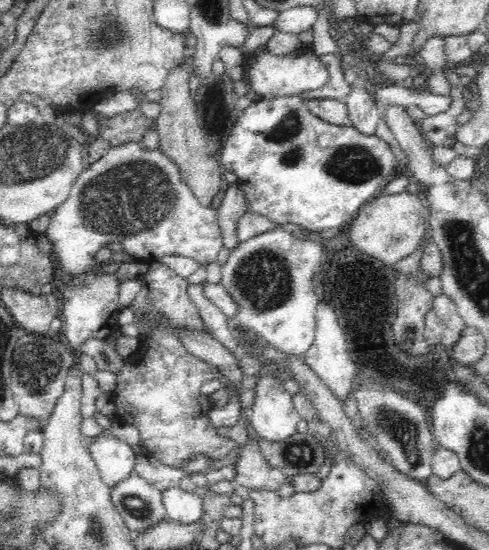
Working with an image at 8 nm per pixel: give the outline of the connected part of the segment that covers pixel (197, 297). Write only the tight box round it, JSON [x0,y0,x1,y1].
[187,284,242,357]

